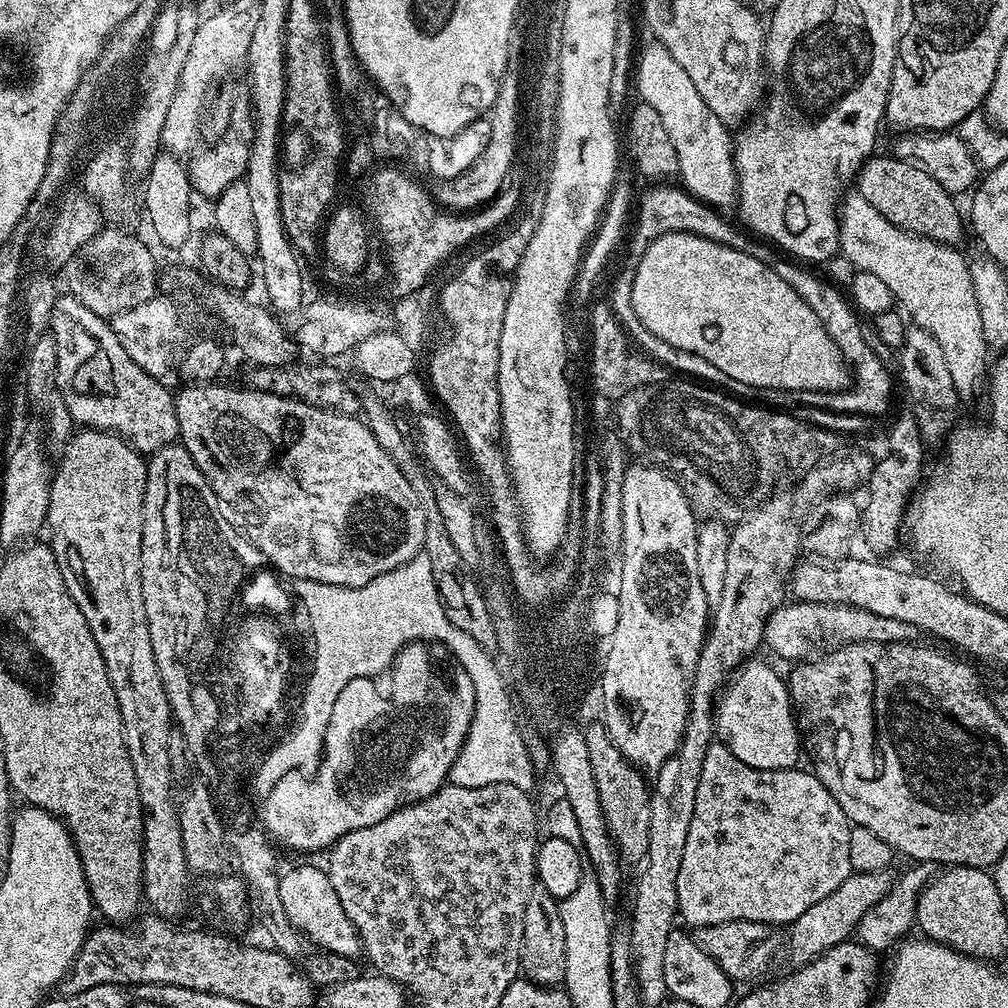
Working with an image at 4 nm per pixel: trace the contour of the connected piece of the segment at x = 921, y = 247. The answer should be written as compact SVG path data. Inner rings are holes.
M856 190L849 191L847 195L843 197L842 203L838 209L838 215L840 218L840 252L849 259L859 271L878 274L878 278L882 278L882 282L886 282L886 286L890 286L893 301L903 309L907 319L911 321L915 327L924 328L930 334L934 334L938 346L942 346L942 358L946 358L946 367L950 370L950 378L954 378L956 391L960 393L961 397L968 398L968 395L970 395L979 384L981 387L982 381L985 379L986 369L990 364L990 356L988 360L990 349L986 338L982 334L982 318L978 314L978 298L974 298L974 282L970 282L970 270L968 269L966 256L963 256L960 252L956 252L960 250L957 250L951 244L939 244L930 238L916 236L913 232L907 232L898 226L894 226L894 222L890 222L890 218L882 218L882 214L878 214L878 210L874 210L874 206L870 206L870 202L866 202L866 198L862 198L859 191Z

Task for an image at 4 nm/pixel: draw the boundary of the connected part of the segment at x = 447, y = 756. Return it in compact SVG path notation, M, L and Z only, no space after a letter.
M409 642L401 648L400 652L392 660L390 677L392 676L392 696L383 696L376 689L377 681L370 676L359 676L346 686L342 686L342 692L338 698L334 698L334 710L330 710L330 722L324 735L324 750L318 761L318 767L315 769L316 776L308 777L309 774L304 770L288 772L278 782L267 789L268 797L264 800L264 805L259 805L258 820L264 823L264 828L281 844L284 848L293 848L296 852L316 852L319 848L323 850L331 849L332 845L347 832L358 830L362 826L374 826L374 822L382 822L392 812L397 812L405 804L413 804L419 800L425 800L426 797L432 796L440 788L444 787L452 771L452 763L458 758L460 748L468 739L468 728L472 724L472 718L476 715L476 686L472 683L467 672L455 670L448 672L444 676L442 669L436 665L436 660L432 657L432 652L427 643Z

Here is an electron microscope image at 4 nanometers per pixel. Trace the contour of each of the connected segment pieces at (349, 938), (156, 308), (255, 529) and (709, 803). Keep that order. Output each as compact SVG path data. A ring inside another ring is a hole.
M296 864L293 868L284 868L279 873L280 881L278 882L279 897L282 898L283 909L286 910L286 918L298 931L304 932L305 936L313 944L316 944L320 950L342 954L342 958L347 960L356 960L361 955L362 945L360 935L350 922L350 917L346 915L346 910L342 910L342 902L338 902L338 893L334 886L330 886L330 878L323 867L315 868L312 864Z
M157 294L150 302L142 302L142 306L127 308L111 317L110 323L114 334L122 342L122 346L142 370L157 378L167 377L167 372L177 367L188 351L190 335L180 312L176 309L175 299L164 294Z
M192 382L184 386L188 388L175 393L176 417L180 422L178 440L190 454L190 458L194 458L194 462L218 494L221 504L231 509L238 517L242 531L249 542L264 555L265 561L271 564L281 577L297 576L302 580L301 582L322 582L343 588L361 588L366 586L366 582L410 562L423 553L426 527L425 515L422 514L419 499L411 489L410 482L395 464L394 458L379 445L375 434L370 431L363 419L356 416L343 416L342 413L332 412L328 408L319 408L301 400L293 400L291 396L275 396L269 392L257 392L251 386L227 388L226 385L220 383Z
M713 742L706 750L706 758L702 758L702 774L698 778L698 794L694 794L694 818L690 818L690 834L686 834L686 850L682 850L682 866L678 866L678 916L682 921L696 928L705 928L718 922L734 922L735 920L753 920L773 926L788 926L810 909L819 899L834 893L838 886L853 873L850 866L850 830L853 825L842 814L842 806L834 802L834 794L822 786L816 773L803 767L783 768L782 770L758 770L754 766L746 766L723 742Z

